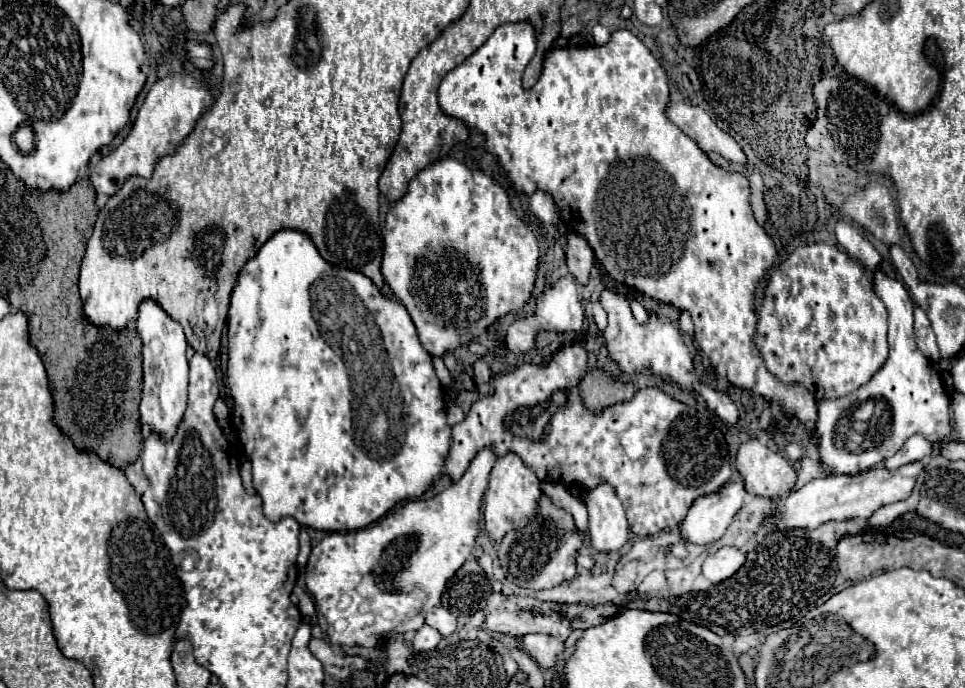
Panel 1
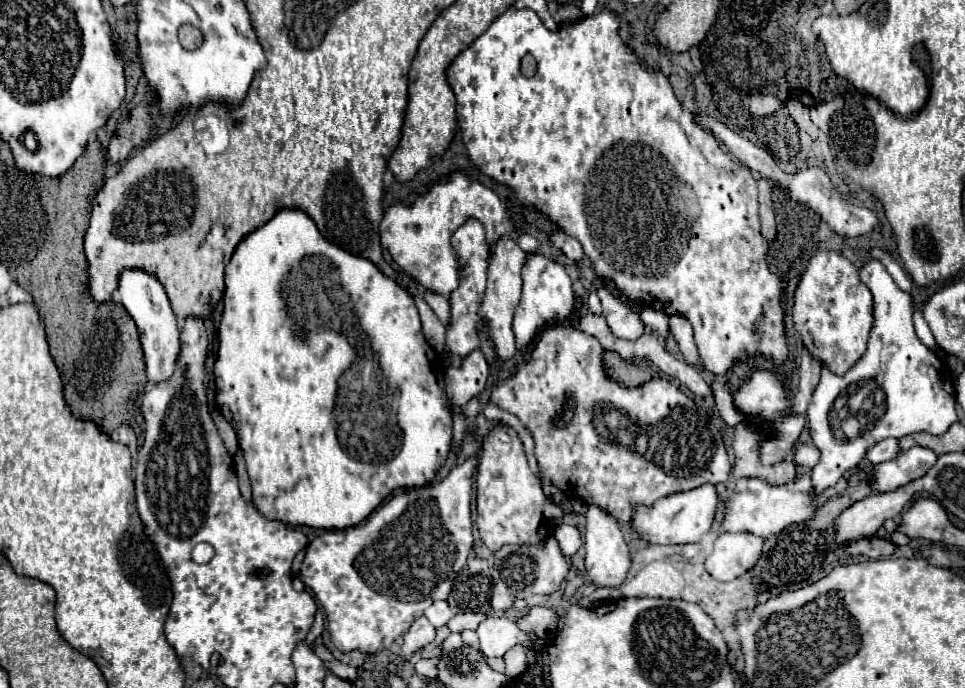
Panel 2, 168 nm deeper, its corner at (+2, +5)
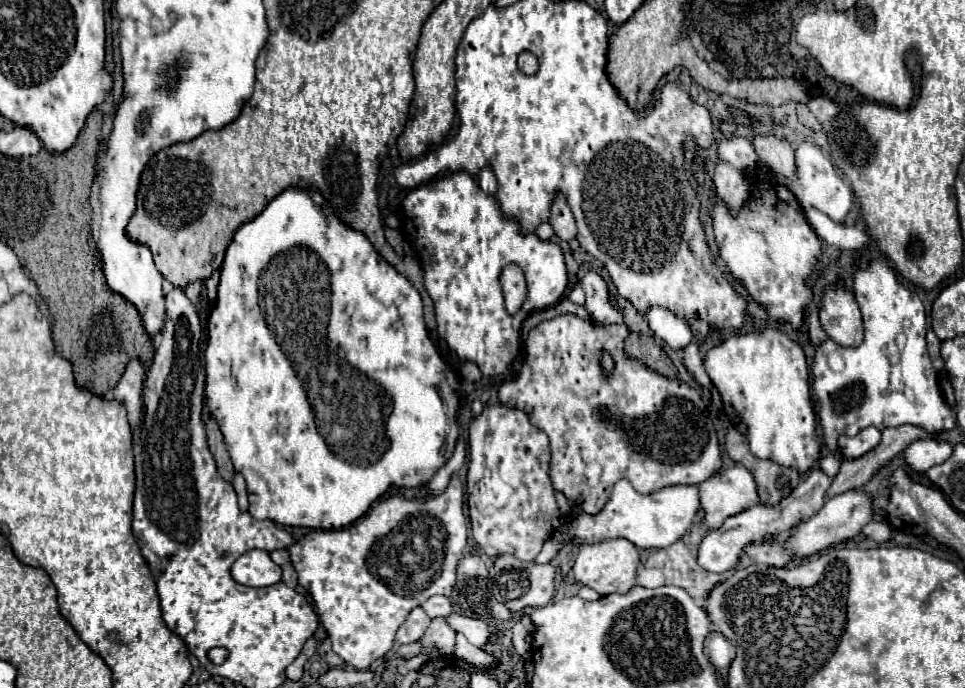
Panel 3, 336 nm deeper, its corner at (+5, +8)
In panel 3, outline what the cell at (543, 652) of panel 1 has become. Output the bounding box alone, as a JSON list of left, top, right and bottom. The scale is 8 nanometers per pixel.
[446,614,498,648]

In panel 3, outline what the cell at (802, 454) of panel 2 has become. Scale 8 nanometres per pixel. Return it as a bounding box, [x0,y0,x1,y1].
[820,456,840,478]

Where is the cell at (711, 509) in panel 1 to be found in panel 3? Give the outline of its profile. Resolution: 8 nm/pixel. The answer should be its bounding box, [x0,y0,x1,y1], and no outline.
[560,480,700,548]

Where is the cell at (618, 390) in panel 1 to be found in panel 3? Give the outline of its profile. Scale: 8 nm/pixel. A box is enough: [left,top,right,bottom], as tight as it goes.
[624,332,678,378]

